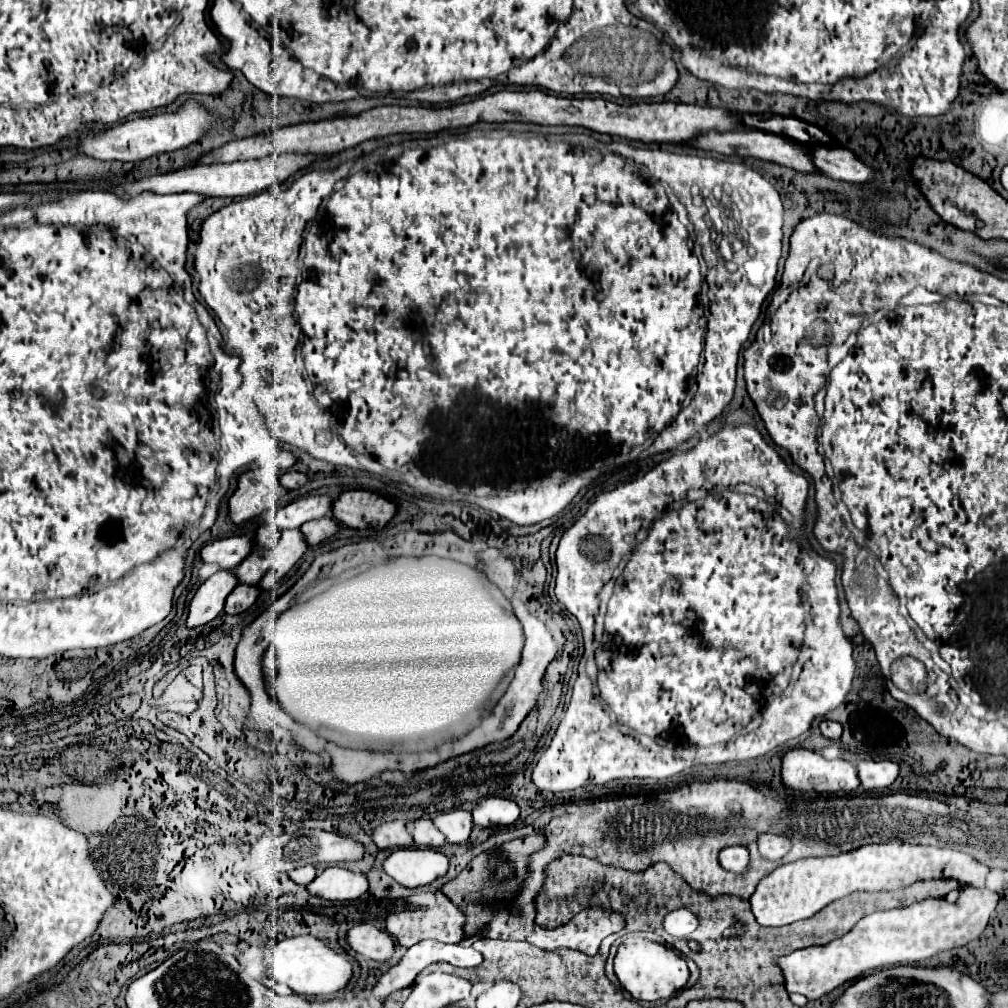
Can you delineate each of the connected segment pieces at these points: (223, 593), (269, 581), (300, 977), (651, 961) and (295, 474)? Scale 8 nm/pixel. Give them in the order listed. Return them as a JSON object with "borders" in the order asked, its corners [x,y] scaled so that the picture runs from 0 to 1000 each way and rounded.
{"borders":[[[[223,564],[215,566],[209,570],[193,588],[189,602],[188,602],[188,612],[186,612],[186,622],[197,622],[207,616],[211,616],[223,600],[223,592],[237,580],[237,574],[233,566]]],[[[283,525],[281,531],[279,531],[277,541],[267,545],[269,563],[267,563],[265,570],[257,576],[257,582],[259,584],[271,582],[301,553],[305,543],[307,541],[305,541],[305,537],[303,537],[303,533],[301,533],[301,529],[297,525]]],[[[297,928],[275,934],[263,955],[265,955],[265,967],[275,975],[287,977],[295,987],[313,987],[313,989],[330,987],[342,981],[350,969],[350,957],[340,947],[332,945],[328,939],[324,939],[318,932],[311,928]]],[[[624,926],[618,930],[618,936],[610,947],[610,967],[616,979],[632,993],[656,993],[666,991],[672,983],[676,983],[684,973],[684,959],[676,947],[668,941],[660,939],[654,934],[642,932],[638,928]]],[[[285,467],[279,471],[279,481],[285,485],[297,485],[301,479],[305,479],[307,473],[297,467]]]]}

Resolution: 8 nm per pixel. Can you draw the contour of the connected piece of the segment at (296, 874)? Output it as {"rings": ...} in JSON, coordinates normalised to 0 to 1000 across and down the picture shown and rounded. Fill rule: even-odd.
{"rings":[[[303,858],[303,860],[295,860],[295,862],[291,862],[291,864],[287,864],[287,870],[293,874],[293,876],[297,876],[297,878],[305,878],[305,876],[309,876],[311,872],[313,872],[313,860],[311,858]]]}

